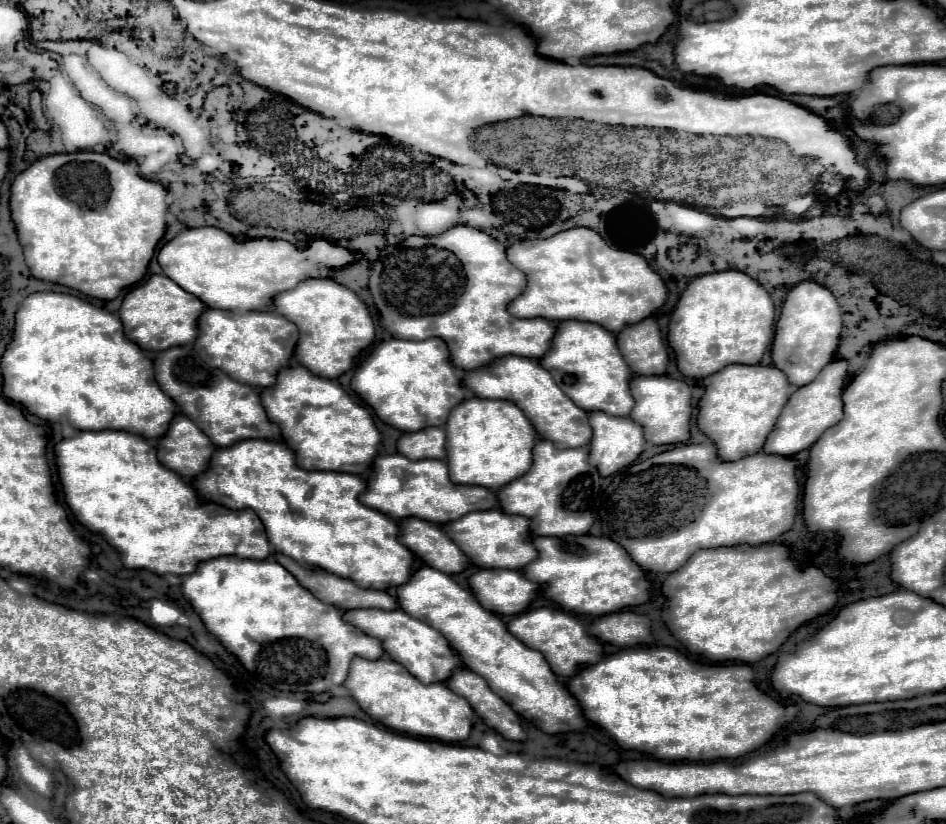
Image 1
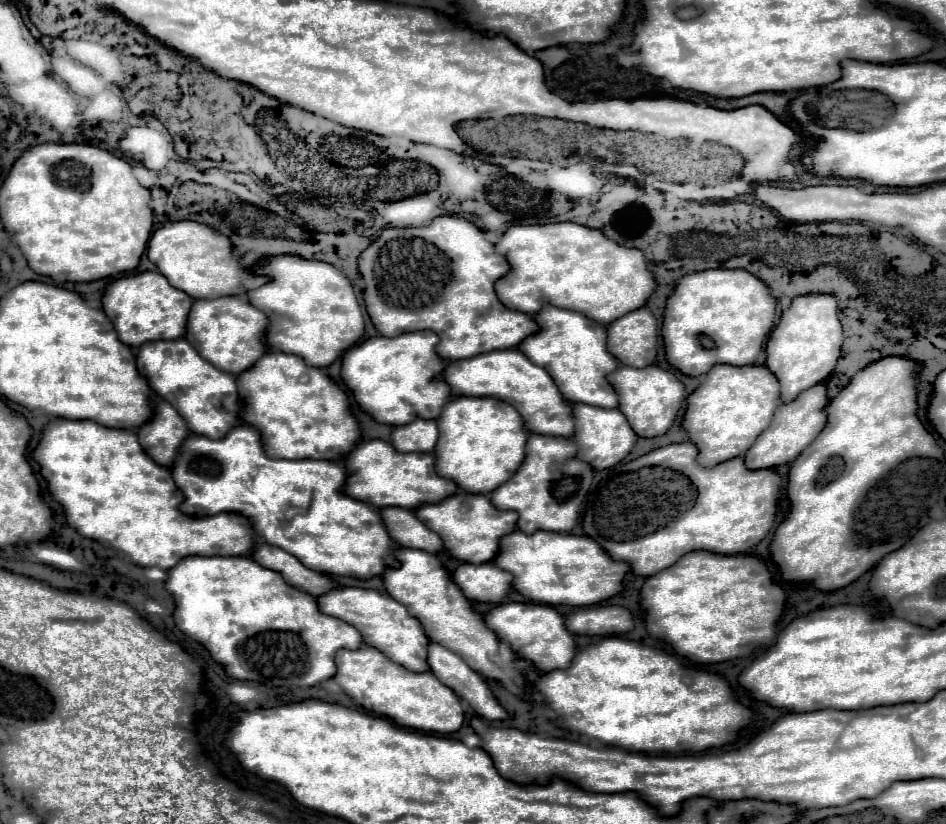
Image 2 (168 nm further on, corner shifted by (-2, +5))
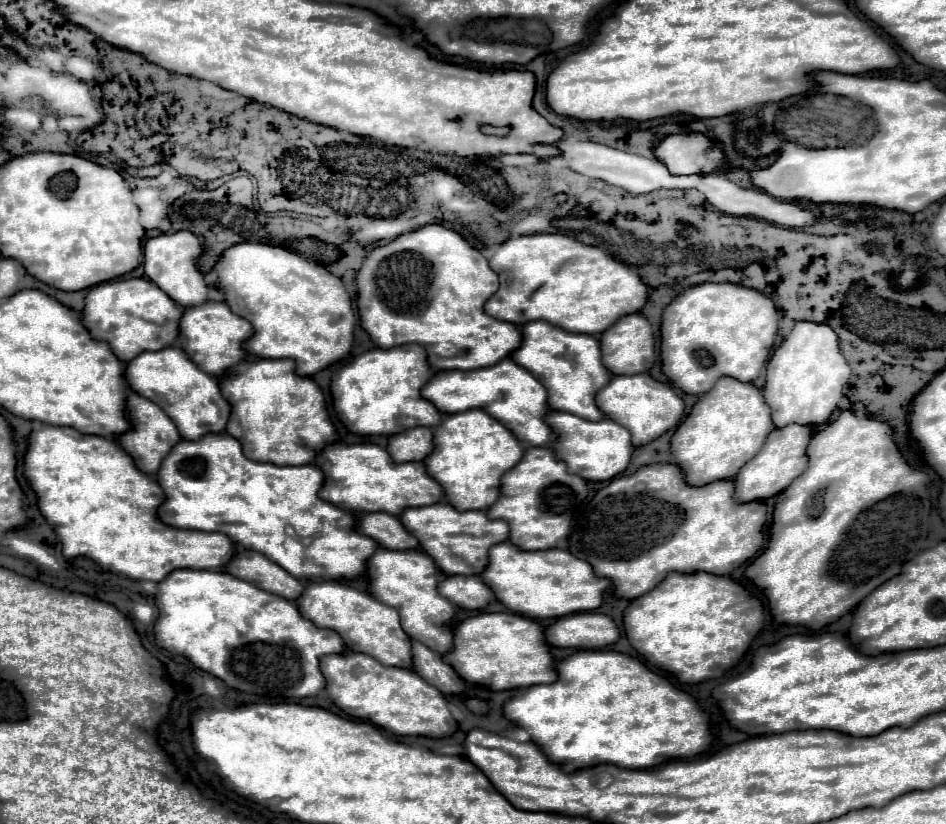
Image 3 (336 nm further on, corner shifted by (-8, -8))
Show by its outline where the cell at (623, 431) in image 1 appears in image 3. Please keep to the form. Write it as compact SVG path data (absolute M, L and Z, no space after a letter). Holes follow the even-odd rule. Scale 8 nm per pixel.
M548 411L546 423L550 423L550 429L554 431L554 435L558 435L552 445L554 455L556 459L562 459L568 465L570 473L582 475L582 479L586 481L610 481L628 467L632 455L630 433L612 419L588 421L572 413Z

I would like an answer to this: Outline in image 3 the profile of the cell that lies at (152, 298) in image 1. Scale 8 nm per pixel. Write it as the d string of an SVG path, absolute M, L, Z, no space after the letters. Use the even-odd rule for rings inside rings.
M118 279L88 289L82 311L82 325L98 341L106 341L114 355L128 363L140 351L158 351L170 347L178 337L178 319L182 309L152 281Z

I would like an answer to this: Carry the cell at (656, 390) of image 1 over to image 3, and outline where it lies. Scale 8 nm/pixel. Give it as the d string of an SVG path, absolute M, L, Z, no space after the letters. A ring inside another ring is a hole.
M648 373L612 377L610 383L598 391L596 403L606 417L622 423L622 427L630 431L634 447L646 445L668 429L674 429L684 415L684 401L678 397L678 393L670 385L652 379Z

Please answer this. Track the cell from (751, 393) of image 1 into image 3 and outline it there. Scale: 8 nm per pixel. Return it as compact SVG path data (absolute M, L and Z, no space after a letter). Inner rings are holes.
M722 377L706 395L698 399L690 415L676 427L670 439L670 453L674 455L674 463L682 467L686 483L690 483L692 487L702 487L702 483L712 483L718 479L734 479L740 467L762 449L762 443L766 441L766 435L772 429L774 423L770 417L770 407L766 405L762 393L752 383L740 383L732 377Z

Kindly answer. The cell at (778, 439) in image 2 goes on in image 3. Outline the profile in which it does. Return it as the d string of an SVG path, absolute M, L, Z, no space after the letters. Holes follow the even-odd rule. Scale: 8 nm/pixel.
M786 425L782 429L774 429L758 455L754 455L754 459L750 459L750 463L738 471L734 479L734 499L738 499L738 503L748 503L754 499L764 501L784 491L798 475L802 475L802 471L806 471L806 447L812 435L814 429L802 425Z

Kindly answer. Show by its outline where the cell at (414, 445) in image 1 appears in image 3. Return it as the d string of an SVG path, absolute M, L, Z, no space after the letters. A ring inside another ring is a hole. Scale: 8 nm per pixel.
M428 427L406 429L398 435L388 437L386 449L396 463L424 461L426 455L432 451L432 431Z

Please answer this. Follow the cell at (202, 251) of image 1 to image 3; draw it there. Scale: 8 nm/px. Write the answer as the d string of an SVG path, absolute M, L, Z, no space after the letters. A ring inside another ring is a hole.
M178 231L172 235L164 233L158 237L146 239L144 273L178 305L192 307L192 305L204 303L208 301L208 283L204 281L204 275L198 271L198 265L196 265L196 259L202 255L202 251L204 251L204 245L190 231Z

